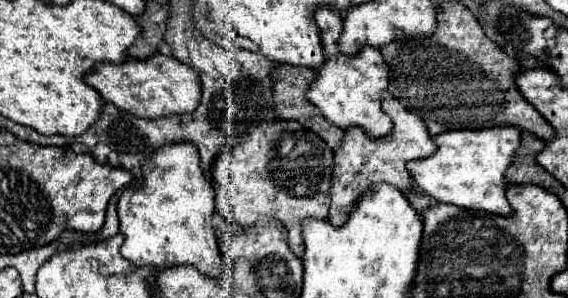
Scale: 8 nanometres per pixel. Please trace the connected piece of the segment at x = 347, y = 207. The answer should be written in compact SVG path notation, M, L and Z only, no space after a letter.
M391 93L383 95L383 109L387 115L393 117L393 133L383 139L367 139L367 135L359 127L351 127L345 131L345 139L341 143L341 149L335 151L335 167L333 167L333 185L331 185L331 211L329 211L329 223L335 227L343 227L343 223L349 219L349 211L355 207L363 191L371 189L375 183L389 183L395 185L399 191L415 191L415 183L411 175L407 173L407 163L415 159L431 157L431 153L437 151L435 141L431 139L427 125L413 113L409 113L399 101L391 97Z

